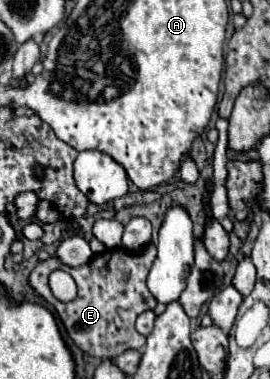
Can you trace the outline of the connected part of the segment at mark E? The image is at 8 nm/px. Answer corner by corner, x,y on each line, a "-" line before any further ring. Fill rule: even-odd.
149,242
139,252
129,252
123,248
105,250
97,256
93,256
93,260
89,264
79,266
79,268
65,266
59,258
49,258
49,260
37,264
37,268
31,272
31,286
37,290
39,296
43,296
49,304
55,306
69,336
85,354
101,358
101,360
109,360
109,358
123,354
129,348
139,350
145,346
145,336
141,336
135,330
135,318
145,310
153,310
157,304
155,296
147,290
147,284
145,284
149,268
155,260
155,254
157,254
155,244
-
51,266
63,268
65,272
73,274
73,280
77,282
77,288
79,288
79,294
75,300
71,300
67,304
55,300
55,296
51,294
51,288
47,284

